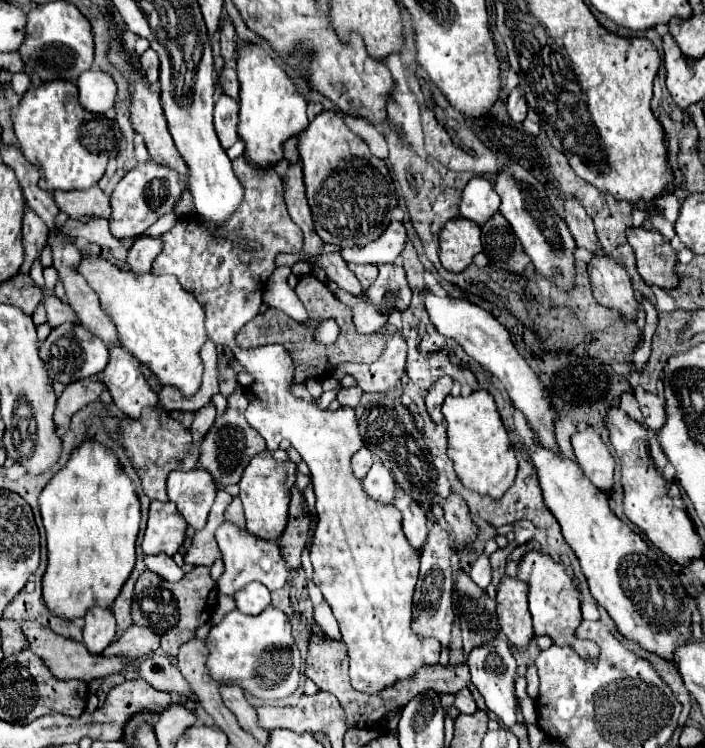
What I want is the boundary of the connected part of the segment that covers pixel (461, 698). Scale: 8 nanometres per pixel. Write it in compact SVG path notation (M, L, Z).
M462 689L462 691L456 693L454 707L456 707L460 713L468 713L468 715L476 711L476 703L474 703L474 699L472 699L472 695L470 695L468 689Z

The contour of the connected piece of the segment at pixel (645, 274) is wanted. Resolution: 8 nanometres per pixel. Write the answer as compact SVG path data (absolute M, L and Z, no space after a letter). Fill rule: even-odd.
M644 227L626 229L626 237L634 249L638 273L648 285L662 289L672 289L678 285L674 273L676 253L670 241L666 241L660 233L648 231Z

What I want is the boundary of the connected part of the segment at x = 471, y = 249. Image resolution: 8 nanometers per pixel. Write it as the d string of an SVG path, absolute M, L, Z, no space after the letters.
M452 219L448 221L442 231L440 231L440 261L442 261L442 267L450 273L460 273L464 271L470 263L472 263L472 257L476 253L482 251L482 241L480 241L480 227L468 219Z

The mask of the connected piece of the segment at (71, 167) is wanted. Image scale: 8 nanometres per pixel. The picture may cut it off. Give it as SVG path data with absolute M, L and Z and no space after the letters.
M48 81L42 87L30 87L12 111L12 121L22 153L38 167L42 179L38 186L50 193L94 187L108 161L120 153L122 133L118 123L82 109L78 87L70 81Z

